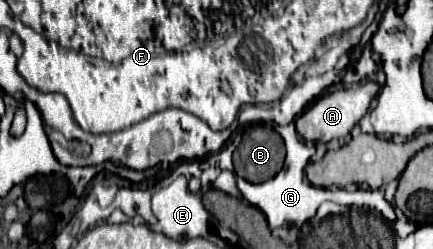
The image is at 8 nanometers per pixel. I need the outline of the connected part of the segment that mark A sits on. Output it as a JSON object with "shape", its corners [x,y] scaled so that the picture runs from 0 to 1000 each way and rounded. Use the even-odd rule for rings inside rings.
{"shape":[[[848,321],[838,345],[829,353],[797,353],[797,361],[774,361],[760,369],[751,386],[741,386],[732,410],[723,410],[681,490],[686,530],[704,554],[704,562],[723,562],[723,570],[764,570],[764,562],[788,562],[797,554],[815,506],[829,498],[829,482],[852,450],[861,394],[875,378],[880,337],[871,321]]]}

